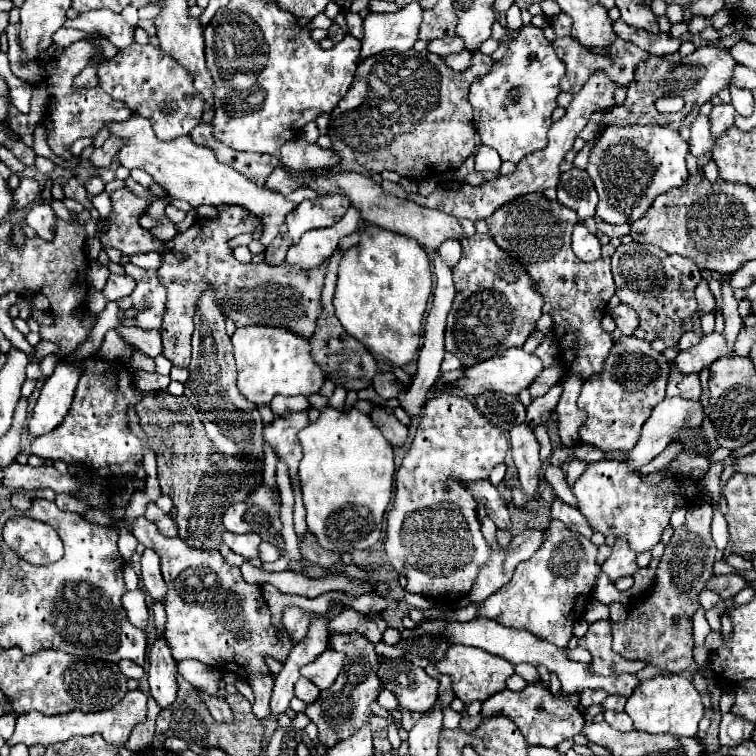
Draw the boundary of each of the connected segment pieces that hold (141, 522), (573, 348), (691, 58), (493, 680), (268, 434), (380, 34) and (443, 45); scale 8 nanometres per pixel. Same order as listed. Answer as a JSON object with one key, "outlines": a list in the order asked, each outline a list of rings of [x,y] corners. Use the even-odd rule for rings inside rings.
{"outlines":[[[[136,517],[132,521],[132,535],[144,547],[156,549],[160,555],[162,575],[168,585],[166,593],[166,639],[176,661],[196,659],[208,667],[224,669],[248,681],[254,691],[254,715],[258,719],[268,719],[268,703],[274,679],[266,665],[266,657],[272,657],[280,663],[288,657],[292,649],[292,639],[288,639],[288,631],[280,631],[272,625],[270,609],[266,599],[262,597],[260,585],[250,585],[242,579],[240,567],[228,565],[218,549],[208,549],[206,553],[198,553],[186,567],[184,563],[184,547],[188,547],[182,539],[164,537],[154,523],[146,517]]],[[[532,193],[496,209],[486,223],[494,243],[524,265],[534,287],[538,287],[544,297],[542,313],[552,315],[552,337],[558,345],[558,361],[564,369],[560,381],[572,373],[584,381],[592,375],[600,375],[600,371],[604,371],[604,359],[614,345],[612,335],[600,327],[600,321],[616,285],[608,257],[594,263],[576,259],[570,247],[570,235],[578,223],[578,215],[558,201],[548,201],[542,193]]],[[[706,45],[696,49],[692,55],[682,57],[680,63],[668,61],[664,57],[650,57],[642,63],[638,63],[636,67],[636,75],[634,81],[628,87],[628,97],[624,101],[622,107],[614,107],[612,111],[604,113],[600,119],[600,125],[608,127],[608,125],[664,125],[664,127],[672,127],[672,129],[680,129],[680,127],[688,127],[696,117],[700,107],[710,101],[714,95],[718,95],[720,89],[730,85],[730,77],[734,71],[736,61],[730,57],[730,53],[726,53],[724,49],[714,49],[714,45]],[[666,95],[676,95],[684,99],[684,109],[680,113],[674,113],[670,117],[662,115],[656,111],[654,103],[660,97]]],[[[452,645],[446,651],[444,659],[440,659],[440,663],[436,663],[434,667],[438,673],[446,673],[452,679],[454,695],[464,701],[464,705],[470,705],[474,701],[486,701],[490,695],[506,689],[506,679],[514,675],[514,665],[506,659],[466,645]]],[[[292,413],[288,417],[274,419],[272,425],[264,427],[264,437],[276,451],[280,459],[284,459],[290,467],[290,477],[298,479],[298,463],[302,459],[302,447],[298,441],[298,431],[308,425],[308,413]]],[[[408,3],[404,9],[390,15],[370,13],[364,19],[364,37],[358,63],[382,51],[412,49],[412,45],[418,39],[420,19],[422,19],[420,3]]],[[[448,37],[448,39],[432,39],[428,43],[428,51],[436,55],[450,55],[450,53],[460,53],[464,49],[464,41],[460,37]]]]}

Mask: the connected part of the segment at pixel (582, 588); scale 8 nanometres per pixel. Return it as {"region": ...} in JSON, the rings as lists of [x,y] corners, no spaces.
{"region":[[[552,519],[544,529],[544,543],[534,557],[522,561],[510,583],[478,605],[478,615],[494,619],[504,627],[526,629],[556,647],[566,647],[572,637],[572,627],[582,617],[596,575],[600,573],[596,553],[598,547],[590,539],[566,529],[562,521]]]}

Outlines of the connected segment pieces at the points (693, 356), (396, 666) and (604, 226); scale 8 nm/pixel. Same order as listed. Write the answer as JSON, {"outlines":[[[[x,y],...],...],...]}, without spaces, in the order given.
{"outlines":[[[[710,333],[710,335],[704,335],[700,339],[700,343],[694,345],[692,349],[680,351],[672,363],[676,365],[676,369],[680,373],[690,375],[690,373],[700,373],[700,371],[708,369],[710,363],[714,363],[716,359],[726,357],[726,355],[730,355],[730,351],[726,347],[722,333]]],[[[388,659],[380,665],[378,677],[382,687],[392,691],[398,703],[408,711],[428,711],[438,699],[438,679],[408,661]]],[[[594,217],[596,219],[596,225],[598,225],[598,231],[602,231],[604,235],[608,237],[624,237],[630,233],[630,225],[624,223],[624,225],[610,225],[610,223],[604,223],[600,217]]]]}

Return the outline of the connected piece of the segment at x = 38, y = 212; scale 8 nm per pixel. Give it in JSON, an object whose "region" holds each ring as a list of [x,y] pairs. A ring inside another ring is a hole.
{"region":[[[38,203],[30,209],[26,223],[44,239],[44,241],[52,241],[54,239],[54,227],[56,227],[58,217],[54,215],[50,203]],[[48,225],[54,225],[52,229]]]}

